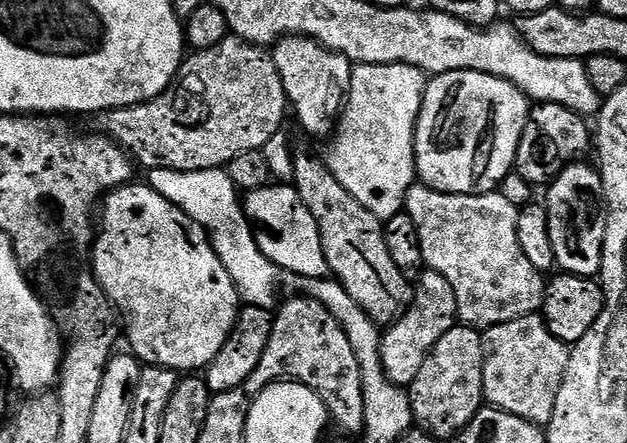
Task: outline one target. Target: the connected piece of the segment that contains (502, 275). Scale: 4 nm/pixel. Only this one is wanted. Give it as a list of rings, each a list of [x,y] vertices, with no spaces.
[[[420,182],[414,183],[409,189],[405,199],[405,212],[411,222],[415,222],[424,263],[432,271],[443,274],[447,282],[451,282],[451,290],[455,290],[457,318],[462,325],[484,330],[542,311],[547,280],[543,273],[531,266],[530,259],[523,252],[523,246],[519,244],[518,211],[515,205],[501,196],[500,191],[484,192],[482,196],[464,196],[436,192],[434,188]]]

